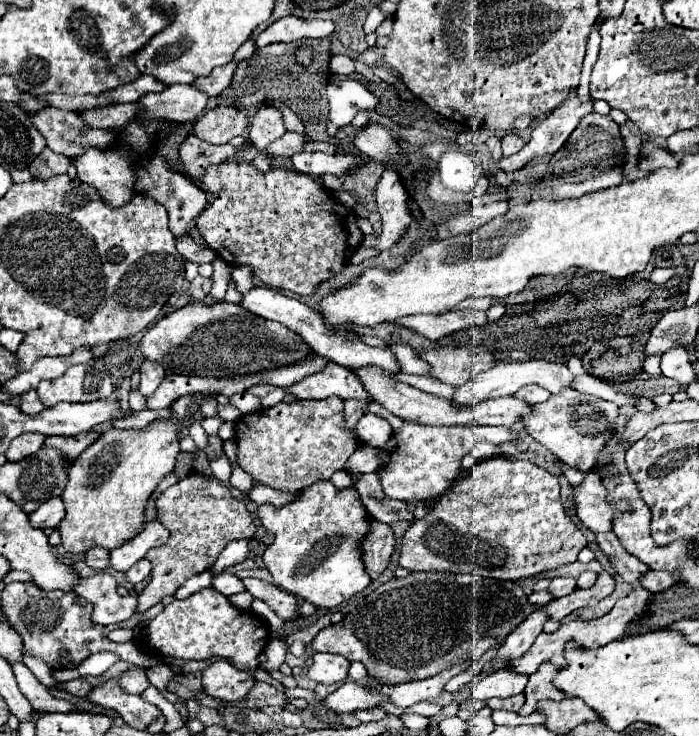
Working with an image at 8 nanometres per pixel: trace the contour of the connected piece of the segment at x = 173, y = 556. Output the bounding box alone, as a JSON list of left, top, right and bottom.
[136,473,256,613]

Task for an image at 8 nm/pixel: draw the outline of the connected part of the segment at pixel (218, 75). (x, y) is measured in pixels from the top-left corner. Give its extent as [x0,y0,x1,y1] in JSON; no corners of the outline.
[194,61,236,97]

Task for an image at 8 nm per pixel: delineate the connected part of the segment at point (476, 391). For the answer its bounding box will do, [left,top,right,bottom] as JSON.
[450,359,574,407]

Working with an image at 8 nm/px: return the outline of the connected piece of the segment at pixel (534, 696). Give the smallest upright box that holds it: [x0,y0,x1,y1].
[520,665,564,715]

